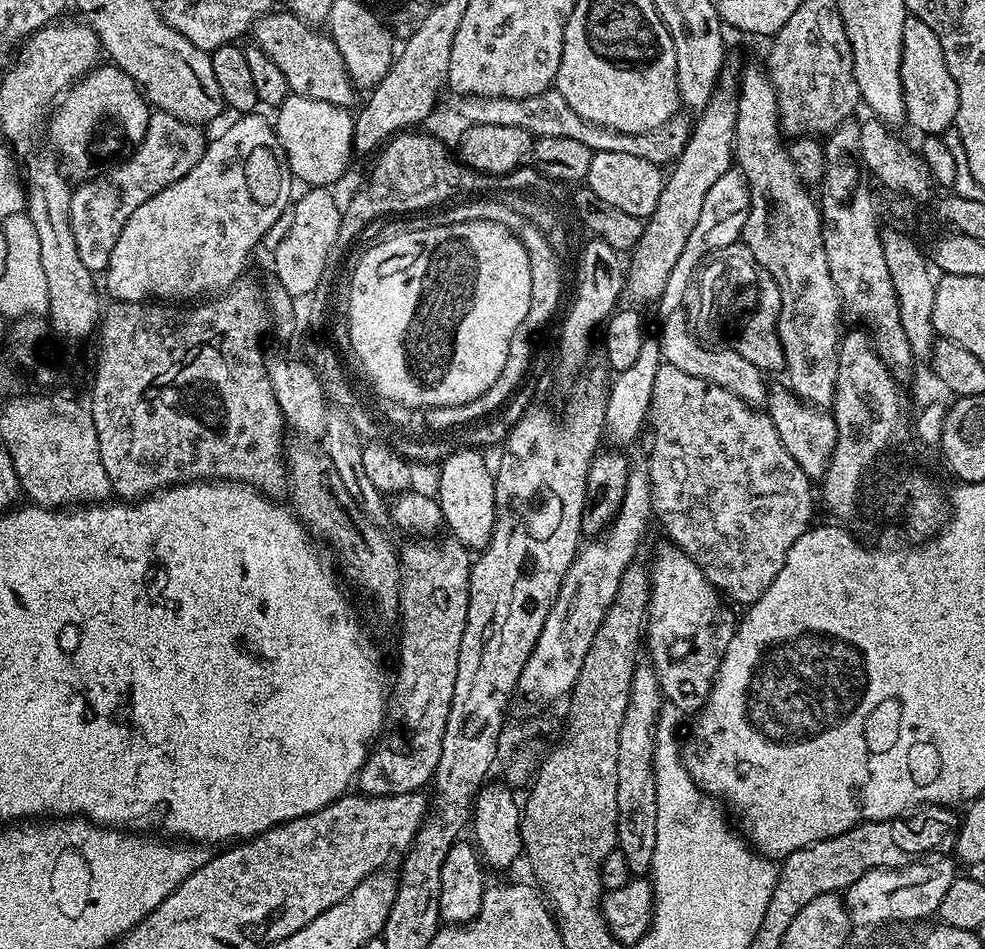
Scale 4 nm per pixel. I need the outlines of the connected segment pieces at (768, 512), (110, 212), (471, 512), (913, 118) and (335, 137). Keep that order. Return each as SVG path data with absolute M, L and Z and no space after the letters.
M661 363L654 378L650 430L651 426L652 449L646 471L652 484L655 519L664 523L667 539L681 548L729 601L737 600L741 606L753 604L778 578L790 546L813 523L813 481L802 474L802 466L782 446L782 438L778 438L767 411L757 410L738 394L686 374L678 366Z
M153 111L148 117L146 134L139 146L127 158L113 163L109 167L112 168L109 172L101 171L83 181L79 185L80 188L77 187L73 191L70 214L72 215L74 242L78 242L78 254L82 258L82 262L86 262L86 266L91 272L100 274L107 269L110 256L114 254L114 244L118 242L118 234L122 234L122 226L126 226L126 222L130 222L130 214L134 214L134 210L138 210L138 206L142 206L142 202L150 202L150 198L154 198L154 194L166 190L166 186L178 182L186 174L190 174L190 170L194 170L194 166L202 158L206 147L206 136L200 132L203 131L195 124L184 122L172 114Z
M467 448L458 454L450 454L439 465L440 492L438 499L444 515L447 531L456 541L469 550L483 550L492 541L492 531L496 521L496 482L493 469L484 461L483 451Z
M909 14L902 30L902 94L904 95L904 114L907 123L912 123L920 134L943 134L955 125L958 114L958 82L950 74L948 63L938 42L938 34L926 26L917 16Z
M290 94L275 109L274 127L276 137L288 160L293 177L304 186L332 186L344 176L348 163L354 157L352 143L354 116L347 108L338 108L330 102L318 102Z

